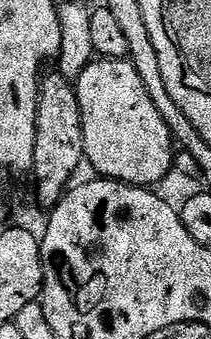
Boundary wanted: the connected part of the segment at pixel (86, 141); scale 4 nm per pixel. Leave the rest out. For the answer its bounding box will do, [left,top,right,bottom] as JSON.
[74,58,173,189]

